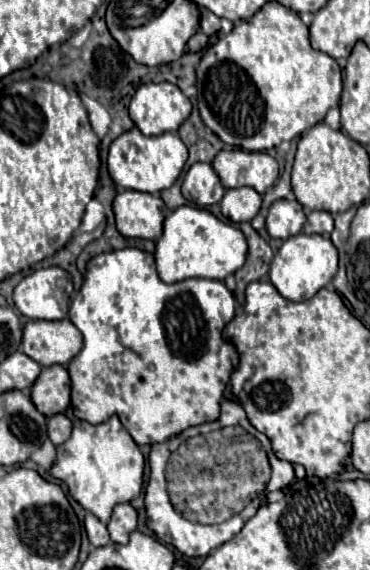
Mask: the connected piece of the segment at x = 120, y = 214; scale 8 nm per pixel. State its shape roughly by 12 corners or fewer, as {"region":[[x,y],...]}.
{"region":[[123,190],[113,200],[125,238],[155,242],[167,208],[159,196]]}

